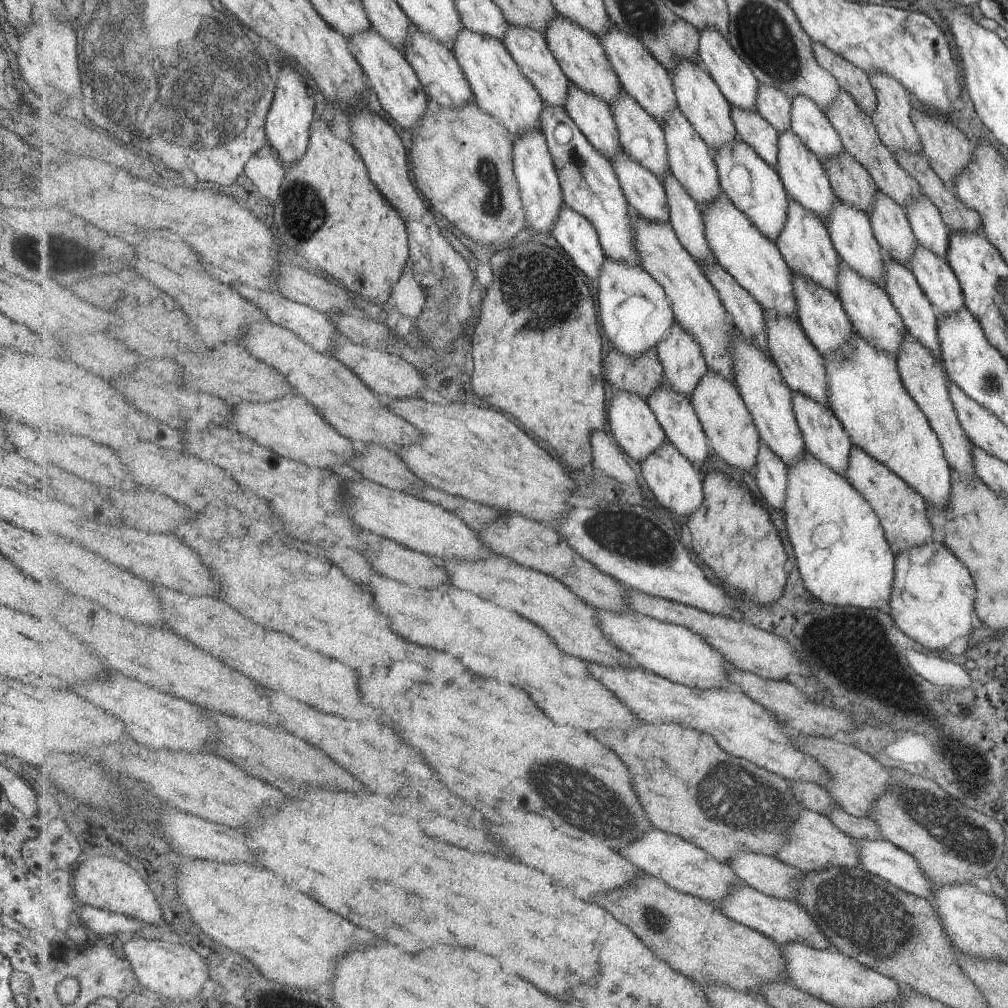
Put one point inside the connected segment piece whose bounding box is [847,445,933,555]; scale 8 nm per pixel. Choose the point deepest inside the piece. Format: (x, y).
(904, 514)

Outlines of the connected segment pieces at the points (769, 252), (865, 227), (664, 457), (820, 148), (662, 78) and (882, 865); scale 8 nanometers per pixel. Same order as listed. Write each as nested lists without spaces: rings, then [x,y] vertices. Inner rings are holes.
[[[726,194],[713,205],[701,206],[701,210],[709,245],[719,264],[762,305],[764,311],[798,320],[794,273],[775,242],[767,239]]]
[[[837,199],[836,210],[830,217],[827,226],[842,264],[857,272],[863,279],[872,280],[872,284],[883,287],[886,253],[882,245],[879,244],[878,238],[875,237],[874,226],[869,214],[848,206]]]
[[[665,442],[655,455],[641,463],[641,474],[654,498],[663,508],[673,510],[679,516],[692,516],[693,512],[702,508],[706,498],[706,475],[671,442]]]
[[[806,95],[799,96],[793,100],[794,112],[792,113],[792,130],[803,140],[803,143],[822,162],[822,165],[837,159],[846,149],[835,126],[830,122],[827,112],[819,107],[811,98]]]
[[[611,24],[610,30],[601,36],[601,39],[625,92],[651,117],[654,117],[661,125],[665,124],[668,117],[679,108],[673,76],[655,59],[639,36],[622,32],[615,24]]]
[[[882,839],[857,842],[862,869],[905,893],[932,902],[933,885],[923,877],[920,867],[909,854]]]

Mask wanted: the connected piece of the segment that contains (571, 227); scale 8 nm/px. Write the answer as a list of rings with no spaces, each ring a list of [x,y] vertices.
[[[564,204],[552,235],[580,272],[594,283],[599,281],[607,257],[598,231],[588,219]]]

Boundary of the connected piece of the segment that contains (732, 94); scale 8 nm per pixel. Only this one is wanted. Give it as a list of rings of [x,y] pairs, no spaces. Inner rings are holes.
[[[708,27],[700,31],[700,50],[698,51],[699,61],[717,82],[722,94],[727,98],[732,107],[743,111],[758,111],[758,97],[760,83],[749,65],[742,60],[735,52],[729,42],[729,37],[725,37],[717,28]]]

